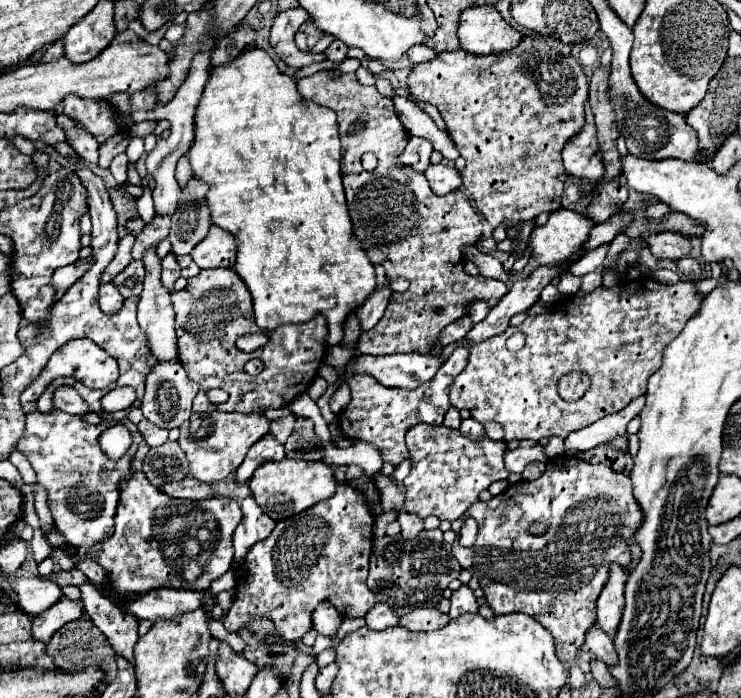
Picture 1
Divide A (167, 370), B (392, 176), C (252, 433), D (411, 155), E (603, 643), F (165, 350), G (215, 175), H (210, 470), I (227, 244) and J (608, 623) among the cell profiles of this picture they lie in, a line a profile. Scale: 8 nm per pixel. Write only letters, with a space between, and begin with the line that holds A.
A
B
C H
D
E
F
G
I
J

